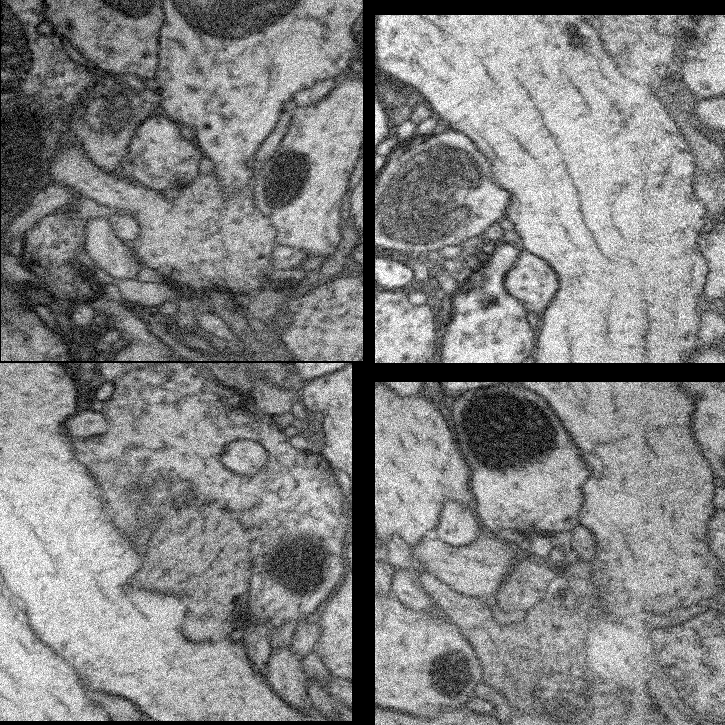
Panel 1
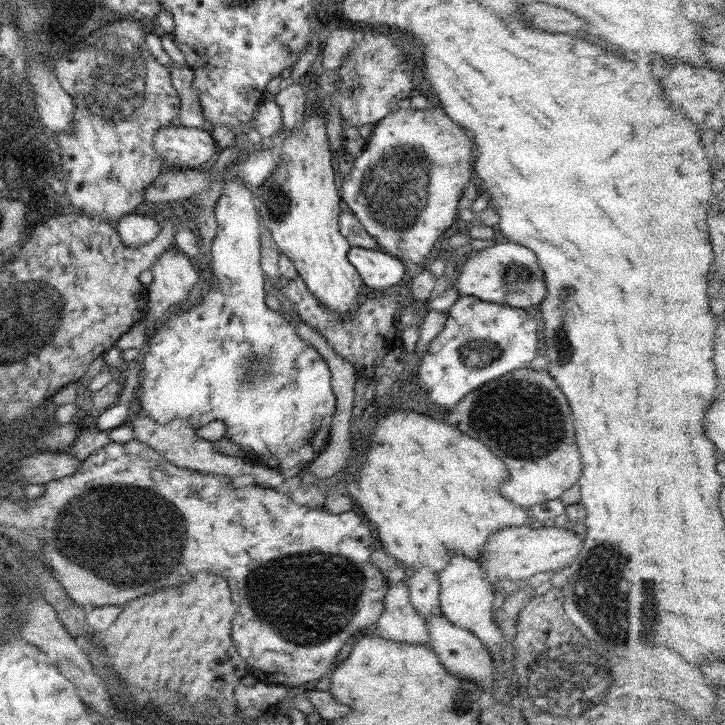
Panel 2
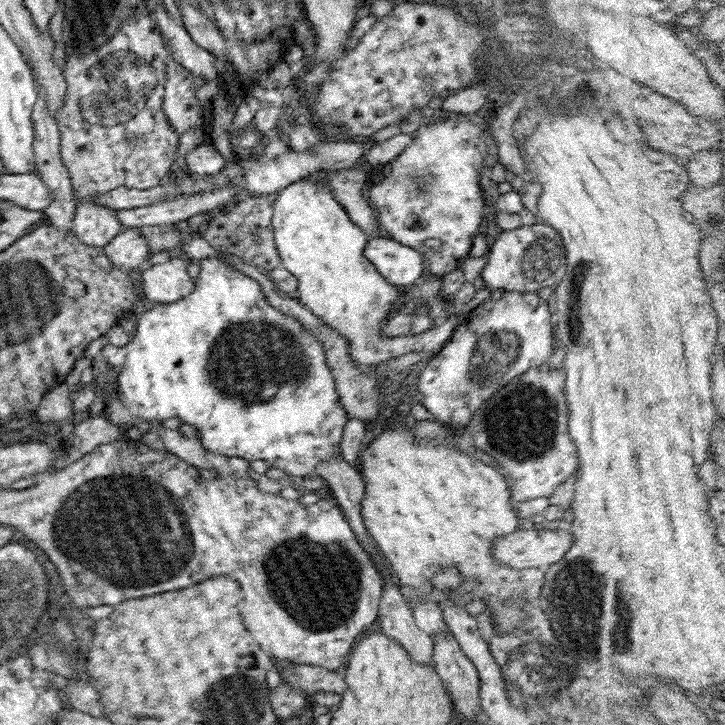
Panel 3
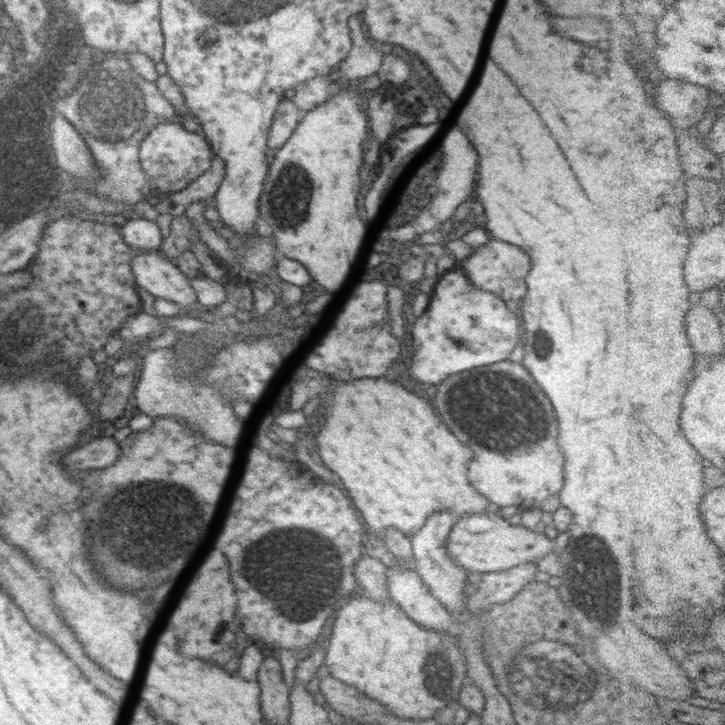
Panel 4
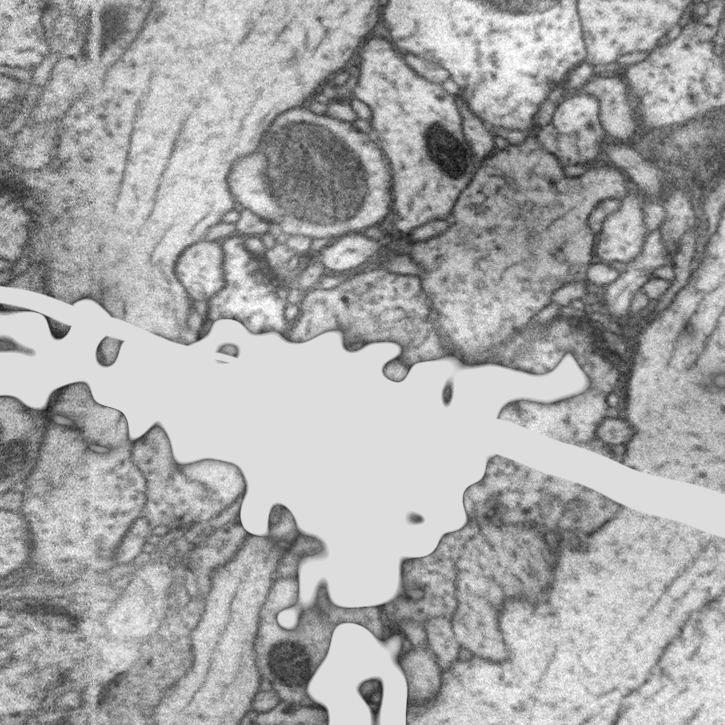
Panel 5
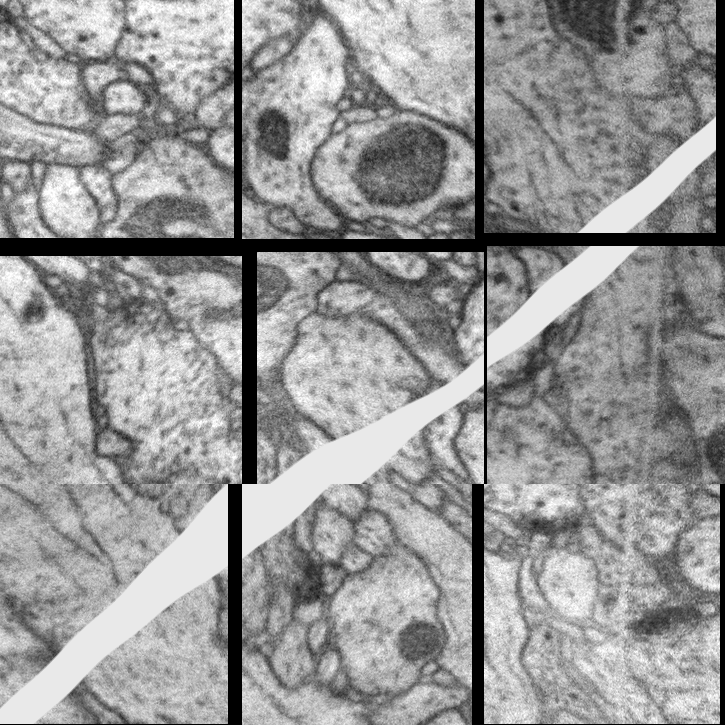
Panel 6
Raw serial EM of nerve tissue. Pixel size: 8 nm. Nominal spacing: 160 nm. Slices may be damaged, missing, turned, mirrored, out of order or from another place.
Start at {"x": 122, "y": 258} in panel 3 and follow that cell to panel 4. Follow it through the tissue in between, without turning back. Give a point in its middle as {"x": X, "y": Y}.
{"x": 140, "y": 232}

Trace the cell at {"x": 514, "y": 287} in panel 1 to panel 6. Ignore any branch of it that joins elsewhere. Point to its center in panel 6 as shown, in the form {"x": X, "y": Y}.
{"x": 546, "y": 272}

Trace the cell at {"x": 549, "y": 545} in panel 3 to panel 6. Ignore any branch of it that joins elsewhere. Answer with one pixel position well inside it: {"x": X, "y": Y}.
{"x": 373, "y": 533}

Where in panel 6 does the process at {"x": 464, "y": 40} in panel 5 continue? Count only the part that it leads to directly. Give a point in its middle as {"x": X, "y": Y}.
{"x": 200, "y": 1}

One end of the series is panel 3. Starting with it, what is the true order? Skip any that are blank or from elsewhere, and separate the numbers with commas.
3, 2, 4, 1, 5, 6

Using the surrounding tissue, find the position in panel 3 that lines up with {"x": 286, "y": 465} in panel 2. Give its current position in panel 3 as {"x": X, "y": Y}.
{"x": 268, "y": 447}

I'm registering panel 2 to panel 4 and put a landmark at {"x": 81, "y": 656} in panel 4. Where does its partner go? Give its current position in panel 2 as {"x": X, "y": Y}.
{"x": 62, "y": 655}

